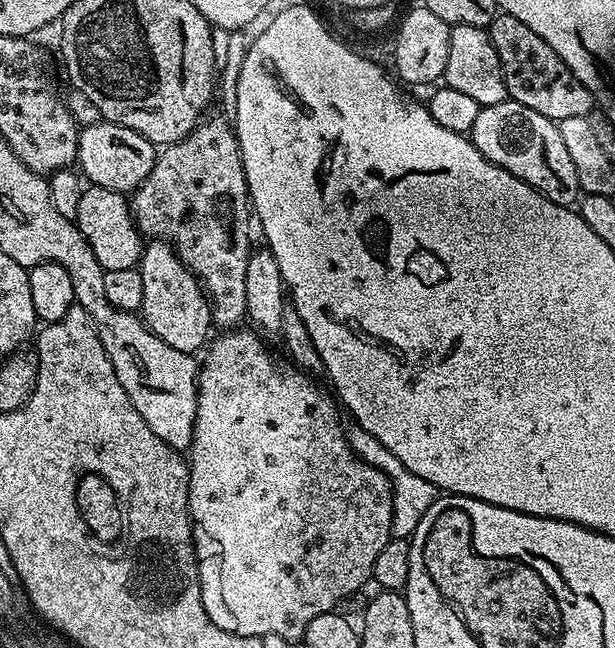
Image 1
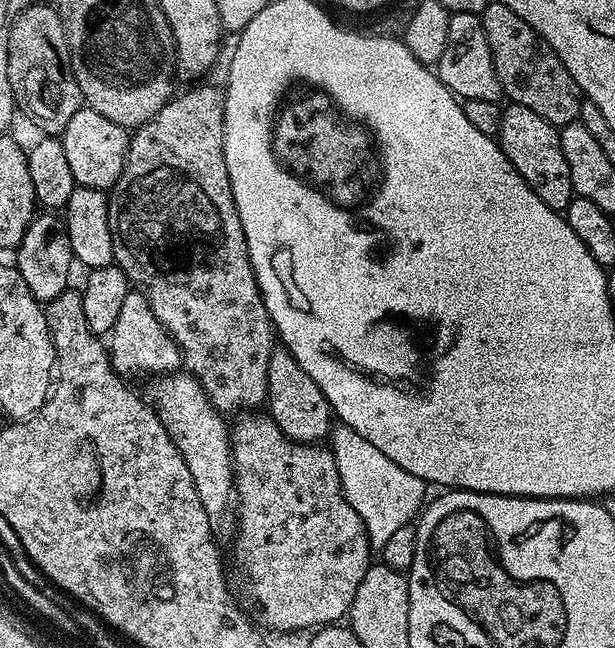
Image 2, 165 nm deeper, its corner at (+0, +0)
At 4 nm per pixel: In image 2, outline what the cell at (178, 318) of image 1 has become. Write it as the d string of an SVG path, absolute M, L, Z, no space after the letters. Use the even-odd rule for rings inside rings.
M130 290L122 301L122 310L114 321L112 331L106 340L112 368L120 377L128 378L131 372L156 372L152 374L171 374L181 367L180 348L171 334L164 329L162 322L148 305L143 292Z

